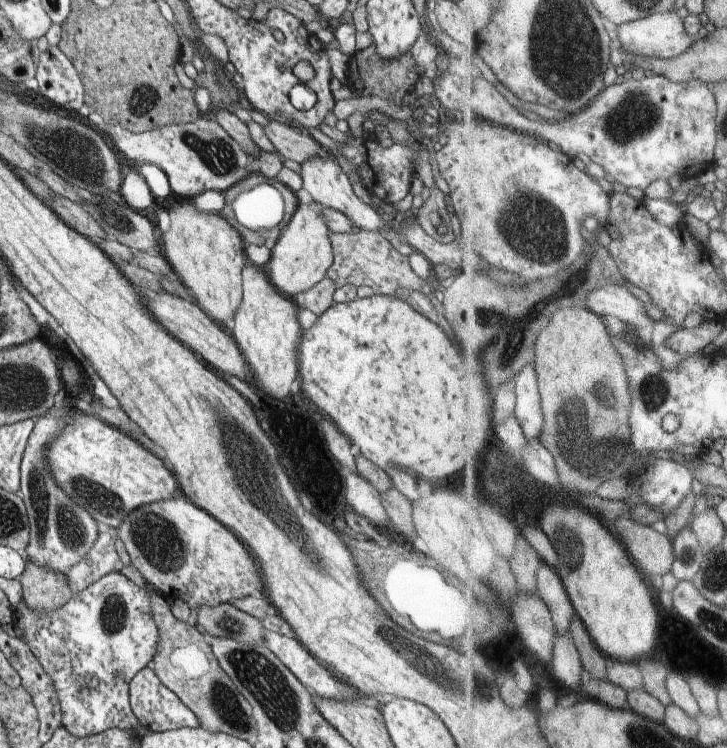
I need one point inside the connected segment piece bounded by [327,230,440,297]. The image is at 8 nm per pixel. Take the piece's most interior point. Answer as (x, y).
(365, 258)

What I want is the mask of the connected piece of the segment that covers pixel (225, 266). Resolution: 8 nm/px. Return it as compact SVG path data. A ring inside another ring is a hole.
M178 202L170 210L170 230L163 236L164 254L172 270L184 282L188 293L196 299L197 306L218 326L229 333L233 317L237 314L243 300L241 273L246 264L244 243L240 234L221 216L220 213L204 213L198 211L189 202Z

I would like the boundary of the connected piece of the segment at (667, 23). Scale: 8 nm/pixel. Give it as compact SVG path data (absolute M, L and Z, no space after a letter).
M675 11L657 13L637 22L625 23L614 27L617 44L620 49L628 53L643 55L644 57L661 57L672 59L684 55L692 49L696 38L687 30L687 23Z

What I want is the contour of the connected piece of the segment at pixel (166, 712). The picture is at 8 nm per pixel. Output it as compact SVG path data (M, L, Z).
M149 665L129 685L129 704L134 716L140 725L144 725L150 731L172 731L183 727L195 728L199 726L198 718L179 699L174 692L171 692Z

